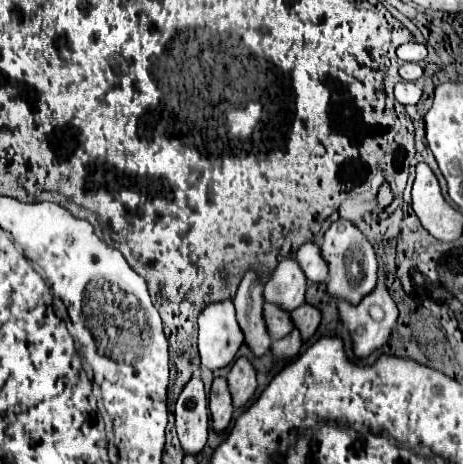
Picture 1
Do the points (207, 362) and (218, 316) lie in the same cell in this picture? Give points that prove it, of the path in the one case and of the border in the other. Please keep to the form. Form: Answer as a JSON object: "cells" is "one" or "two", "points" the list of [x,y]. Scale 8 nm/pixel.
{"cells":"one","points":[[210,339]]}

